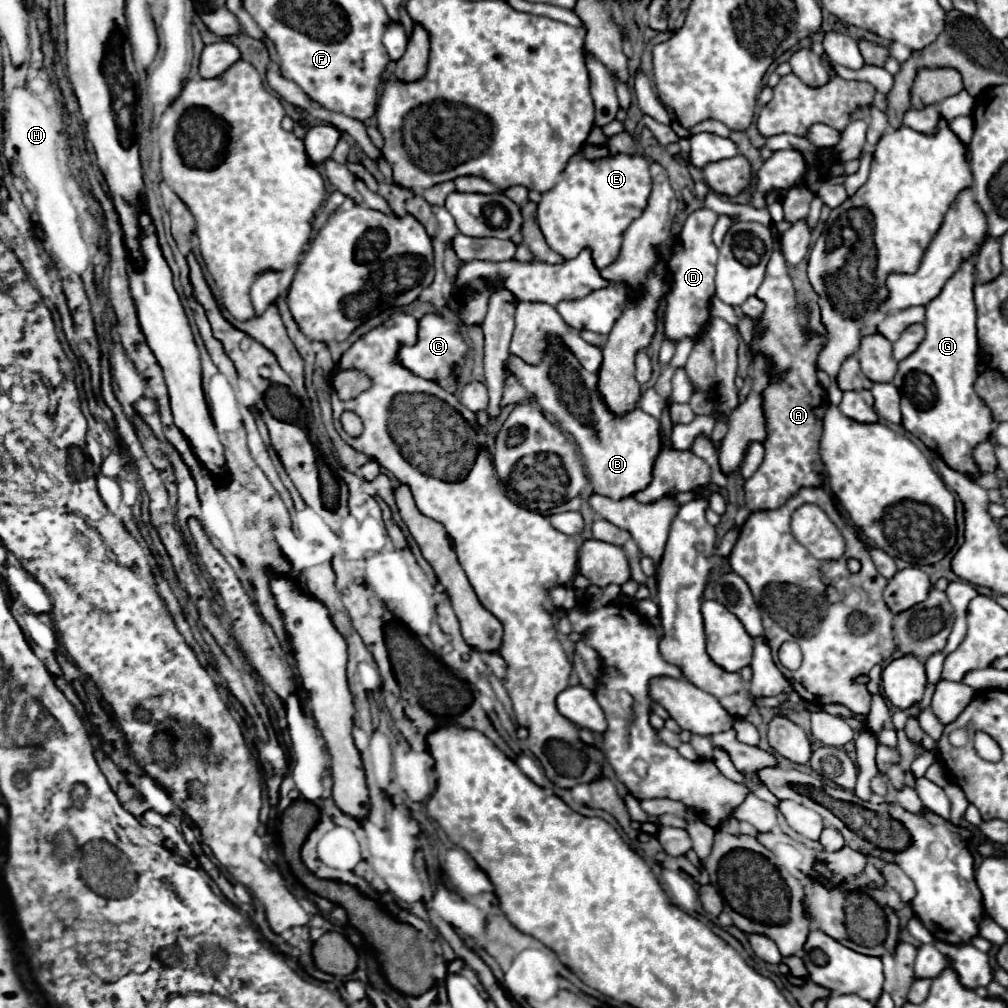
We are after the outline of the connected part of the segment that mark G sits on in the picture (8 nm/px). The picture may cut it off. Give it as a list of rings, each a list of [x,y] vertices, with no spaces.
[[[964,262],[962,268],[944,284],[942,292],[926,304],[926,338],[924,342],[900,362],[898,374],[894,376],[894,386],[900,390],[902,426],[916,436],[926,448],[934,450],[952,470],[976,480],[982,472],[972,458],[974,448],[988,440],[996,430],[998,422],[992,418],[990,408],[974,392],[974,382],[978,378],[978,342],[976,342],[976,306],[974,306],[974,270],[972,262]]]

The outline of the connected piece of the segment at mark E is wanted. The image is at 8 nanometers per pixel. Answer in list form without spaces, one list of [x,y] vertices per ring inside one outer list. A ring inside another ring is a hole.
[[[576,152],[560,174],[558,184],[542,194],[538,202],[538,224],[546,244],[562,258],[576,258],[584,248],[592,250],[592,260],[598,270],[610,266],[620,256],[622,234],[644,212],[652,180],[648,160],[644,156],[608,154],[588,160]]]

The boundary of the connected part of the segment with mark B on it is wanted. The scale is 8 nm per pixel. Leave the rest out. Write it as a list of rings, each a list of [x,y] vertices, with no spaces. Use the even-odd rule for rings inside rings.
[[[558,338],[550,342],[538,366],[528,366],[516,356],[508,358],[508,370],[518,378],[522,386],[528,388],[528,392],[534,394],[544,414],[576,440],[594,492],[612,500],[632,496],[634,492],[646,488],[652,480],[652,464],[658,458],[662,446],[660,422],[650,414],[644,414],[640,408],[634,408],[624,416],[610,414],[596,390],[596,374],[584,370],[578,364],[580,362],[576,362],[576,358],[564,350]]]

